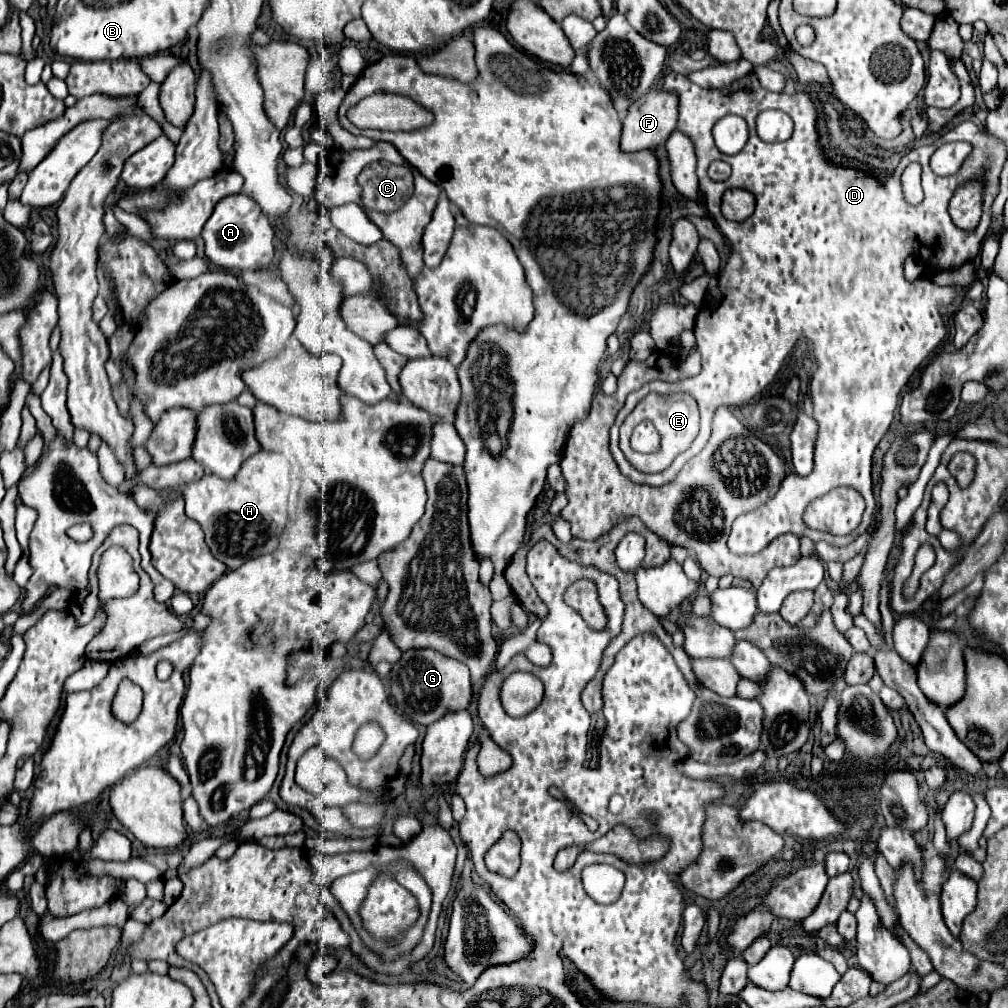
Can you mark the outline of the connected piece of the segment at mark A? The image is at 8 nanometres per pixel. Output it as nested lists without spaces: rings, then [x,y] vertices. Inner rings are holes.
[[[233,195],[229,199],[221,199],[217,203],[213,215],[207,219],[203,233],[205,241],[205,259],[219,269],[225,271],[259,271],[271,265],[275,249],[273,249],[273,229],[269,221],[257,211],[257,203],[245,199],[245,195]]]

